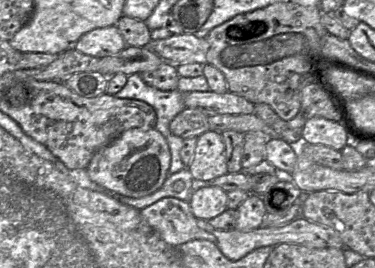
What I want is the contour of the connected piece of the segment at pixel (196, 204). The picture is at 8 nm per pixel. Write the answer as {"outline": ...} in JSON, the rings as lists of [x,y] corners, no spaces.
{"outline":[[[203,187],[193,191],[188,201],[193,214],[204,220],[210,220],[228,209],[227,192],[219,187]]]}

